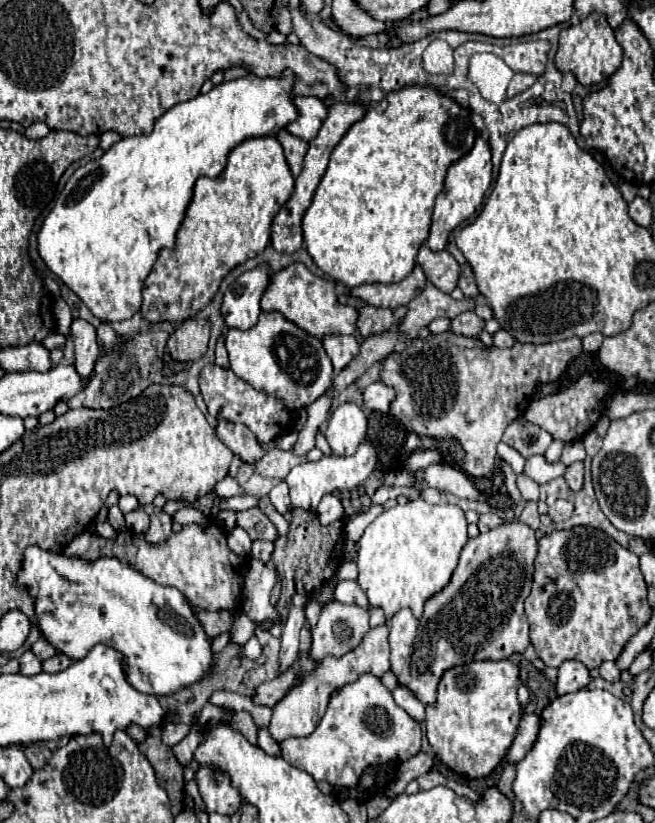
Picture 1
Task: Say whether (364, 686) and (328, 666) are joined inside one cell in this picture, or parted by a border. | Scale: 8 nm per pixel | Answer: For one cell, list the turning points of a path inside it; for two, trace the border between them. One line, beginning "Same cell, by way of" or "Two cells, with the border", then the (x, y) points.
Two cells, with the border (338, 691), (366, 674), (380, 678)

